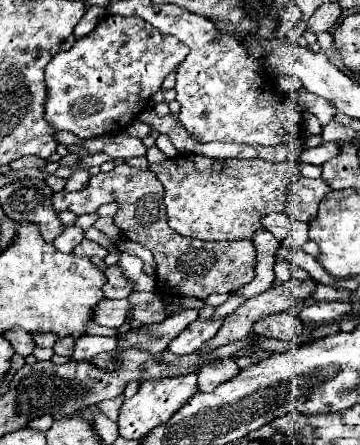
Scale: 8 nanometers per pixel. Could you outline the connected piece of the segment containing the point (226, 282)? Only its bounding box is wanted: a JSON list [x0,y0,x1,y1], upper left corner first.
[52,164,256,300]

